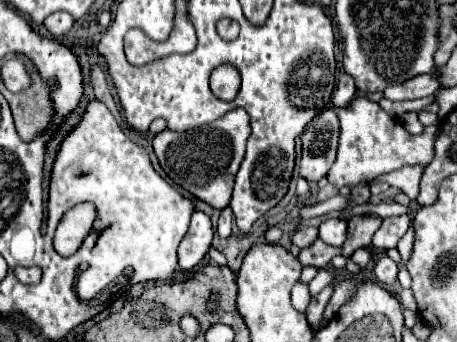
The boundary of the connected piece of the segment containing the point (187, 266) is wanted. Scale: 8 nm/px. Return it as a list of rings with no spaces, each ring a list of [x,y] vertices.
[[[194,212],[190,228],[178,248],[178,260],[182,270],[192,270],[196,264],[202,262],[212,244],[212,236],[214,232],[210,216],[206,212]]]

